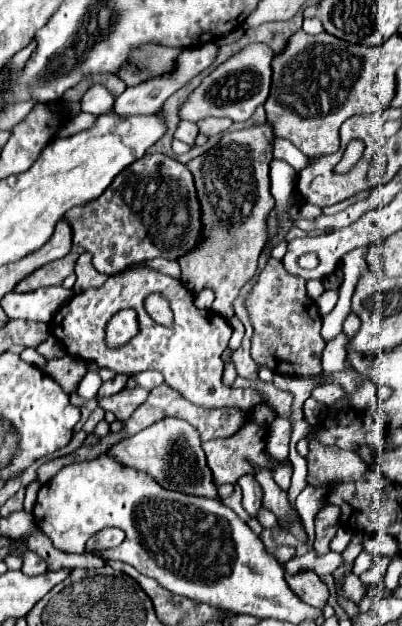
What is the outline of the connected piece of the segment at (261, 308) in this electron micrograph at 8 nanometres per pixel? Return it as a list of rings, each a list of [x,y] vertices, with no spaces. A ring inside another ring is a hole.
[[[269,260],[247,298],[247,310],[255,326],[251,356],[259,368],[269,368],[283,376],[321,374],[321,352],[325,348],[325,338],[321,336],[321,314],[315,302],[307,296],[303,278],[289,274],[279,260]]]

